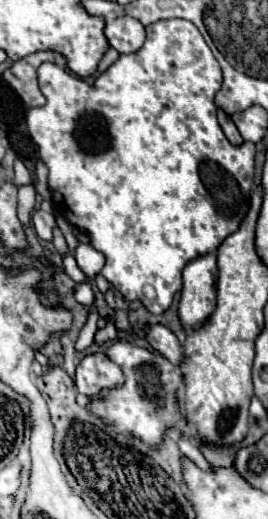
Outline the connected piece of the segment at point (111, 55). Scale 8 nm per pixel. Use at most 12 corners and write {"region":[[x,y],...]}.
{"region":[[112,47],[99,62],[98,69],[93,77],[104,73],[112,63],[120,57]]}

